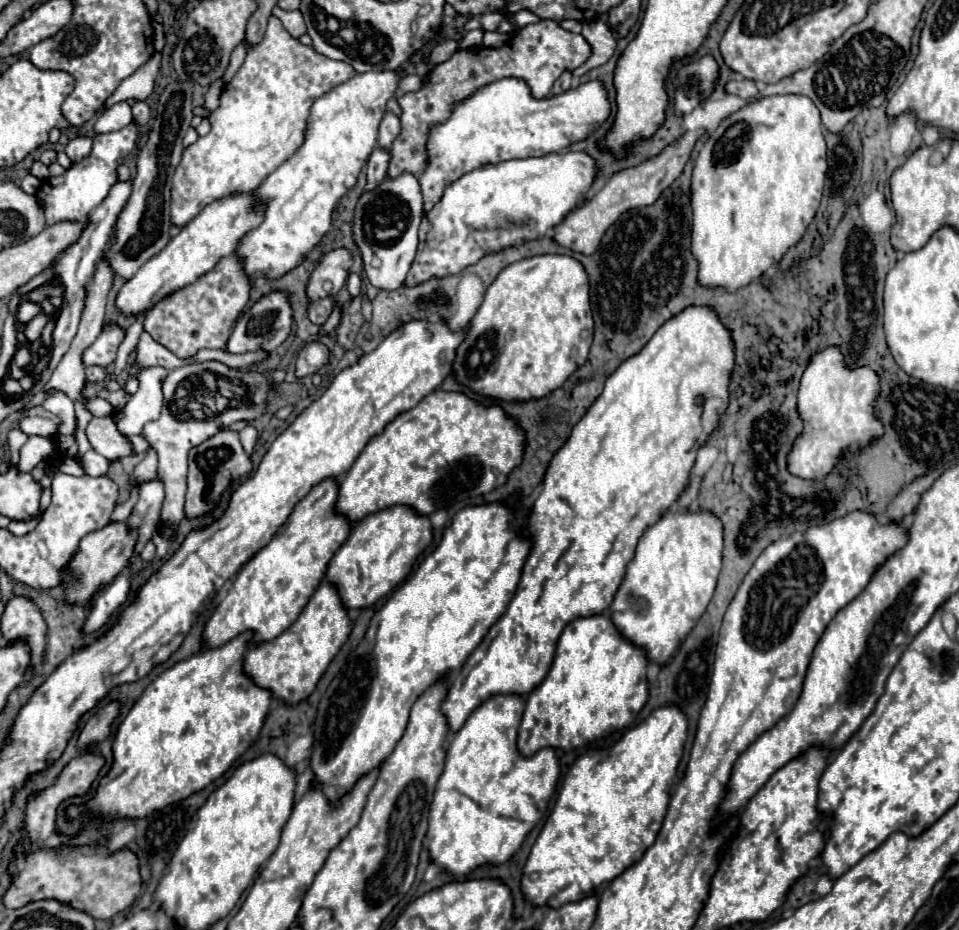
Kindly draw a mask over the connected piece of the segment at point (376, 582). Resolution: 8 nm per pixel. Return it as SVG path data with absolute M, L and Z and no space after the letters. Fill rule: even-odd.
M391 506L359 520L349 540L335 552L329 562L325 580L339 588L347 608L367 608L401 584L411 572L417 556L431 544L433 528L427 516L417 514L411 506Z

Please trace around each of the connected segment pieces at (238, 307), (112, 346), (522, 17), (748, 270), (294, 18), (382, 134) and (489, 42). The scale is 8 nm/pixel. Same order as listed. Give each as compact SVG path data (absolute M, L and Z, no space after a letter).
M231 254L229 258L221 258L213 270L197 278L193 284L155 304L147 312L143 328L155 342L165 346L177 358L193 358L203 348L225 350L233 326L249 300L249 290L251 284L245 280L241 264L237 264L237 256Z
M107 326L107 330L103 330L99 334L99 338L95 340L95 344L91 344L85 350L85 366L107 366L115 360L117 356L117 348L123 342L125 332L117 326Z
M519 10L519 12L515 12L515 14L509 14L507 20L509 20L515 28L523 28L523 26L535 24L539 18L537 18L533 12L529 12L529 10Z
M771 96L745 104L727 116L701 148L691 176L691 252L699 264L697 282L735 292L757 280L795 246L821 202L827 174L827 146L817 106L807 96Z
M279 6L273 8L273 14L283 22L285 30L293 36L293 38L299 38L301 34L305 34L305 22L303 22L303 16L299 10L283 10Z
M387 110L381 124L379 124L379 144L381 144L381 148L389 148L391 142L397 138L399 130L401 130L399 118L393 112Z
M497 31L485 32L483 36L483 45L488 48L499 48L509 41L507 34L501 34Z

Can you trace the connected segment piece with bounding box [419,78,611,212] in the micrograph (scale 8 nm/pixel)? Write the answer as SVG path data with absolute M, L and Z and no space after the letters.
M521 78L495 80L451 108L451 116L429 128L427 136L427 168L419 176L425 212L437 204L449 180L457 180L465 172L481 164L497 164L501 160L545 156L545 152L563 152L571 144L585 140L593 130L611 116L611 102L601 80L589 80L577 88L547 98L533 98L531 88Z

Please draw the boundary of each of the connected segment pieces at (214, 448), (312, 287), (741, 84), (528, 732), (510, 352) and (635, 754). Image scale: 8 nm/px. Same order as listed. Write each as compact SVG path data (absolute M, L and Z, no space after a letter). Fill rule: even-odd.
M221 430L213 438L205 440L203 444L191 448L189 452L189 476L187 476L187 502L185 502L185 516L199 518L213 512L229 488L229 484L253 470L251 458L245 454L239 434L235 430Z
M347 248L327 252L309 276L307 298L319 300L325 296L335 296L345 286L351 264L353 264L353 260L351 260L351 252Z
M733 78L729 84L727 84L727 92L729 94L737 94L741 96L743 100L751 100L757 96L757 86L753 80L749 78Z
M589 616L573 620L561 634L557 642L557 652L553 666L545 680L527 696L525 714L519 726L517 736L517 750L523 756L533 756L543 748L561 748L561 750L575 750L593 740L599 740L615 730L627 728L637 718L639 710L647 702L647 666L649 660L641 648L629 644L621 638L621 634L613 628L611 620L605 616Z
M565 254L531 256L507 266L487 288L485 300L457 348L453 372L461 384L483 396L501 400L547 396L587 360L591 332L589 276L583 264ZM521 328L527 336L539 336L539 344L523 336Z
M657 708L643 722L629 728L611 748L595 750L577 758L563 778L555 808L537 836L523 868L521 892L531 906L559 908L567 902L579 902L641 860L661 830L675 782L675 770L683 756L685 738L685 714L677 712L677 708Z

